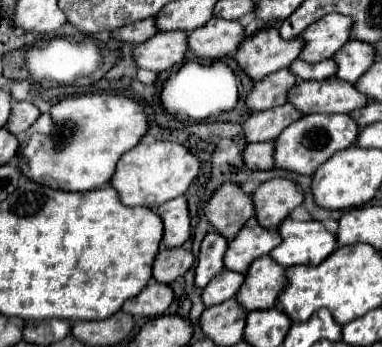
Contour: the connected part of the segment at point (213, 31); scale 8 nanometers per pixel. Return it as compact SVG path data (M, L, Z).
M214 17L208 25L190 33L190 51L202 59L222 59L234 55L244 41L244 27L238 21Z

